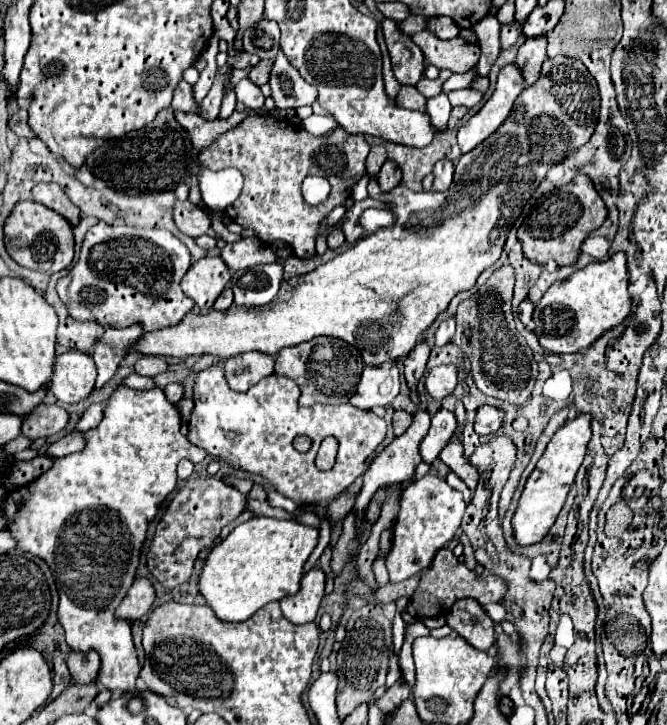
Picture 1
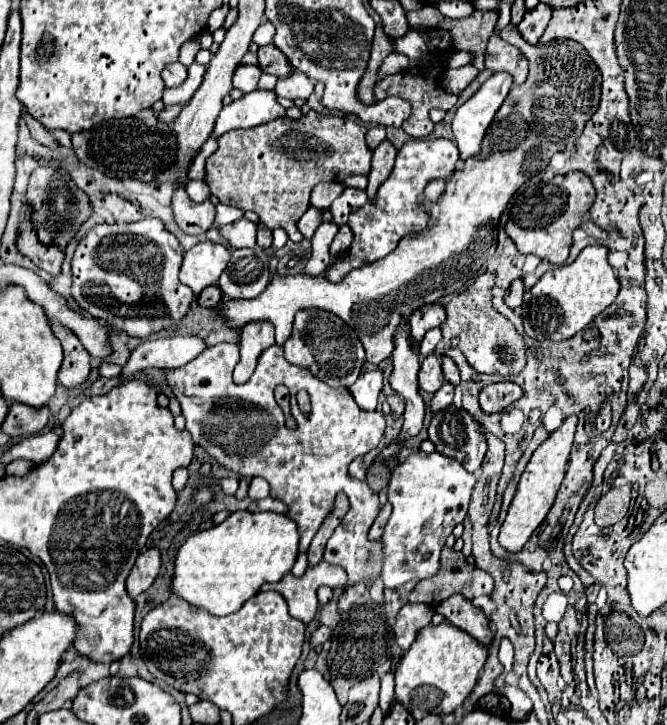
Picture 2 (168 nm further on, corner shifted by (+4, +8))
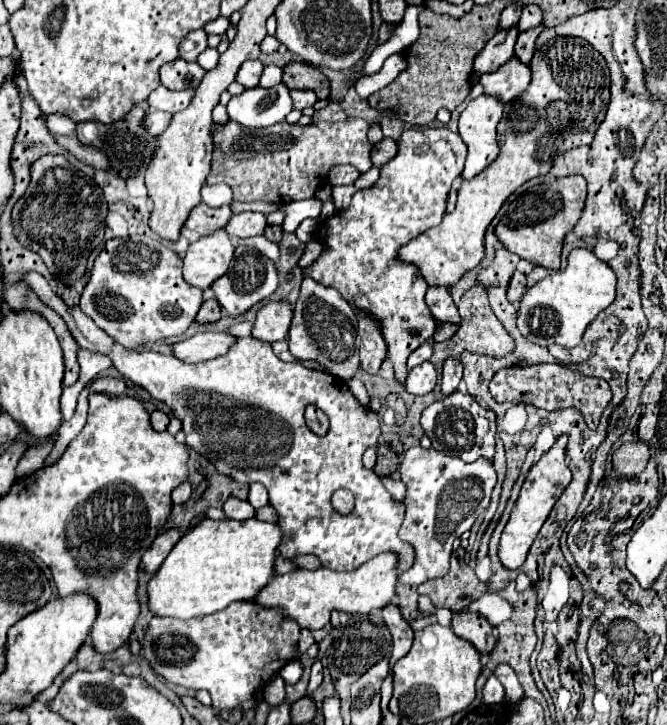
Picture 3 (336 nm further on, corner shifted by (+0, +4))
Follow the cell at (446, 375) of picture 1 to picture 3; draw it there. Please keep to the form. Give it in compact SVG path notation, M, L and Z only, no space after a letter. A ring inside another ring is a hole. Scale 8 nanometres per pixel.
M424 362L408 372L406 392L414 394L414 396L424 396L424 394L430 394L436 384L438 384L438 374L436 374L434 364Z

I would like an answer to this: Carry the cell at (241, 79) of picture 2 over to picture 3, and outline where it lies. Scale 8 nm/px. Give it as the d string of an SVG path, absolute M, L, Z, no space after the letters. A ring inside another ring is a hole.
M246 60L236 74L236 82L240 82L244 88L254 88L254 86L258 86L262 70L264 70L264 66L260 60Z

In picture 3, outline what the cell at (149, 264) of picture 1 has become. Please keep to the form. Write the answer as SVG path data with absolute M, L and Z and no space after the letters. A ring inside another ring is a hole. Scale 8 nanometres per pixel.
M144 234L108 240L94 260L90 282L80 298L80 310L124 348L138 348L184 334L200 306L202 290L184 282L182 258Z

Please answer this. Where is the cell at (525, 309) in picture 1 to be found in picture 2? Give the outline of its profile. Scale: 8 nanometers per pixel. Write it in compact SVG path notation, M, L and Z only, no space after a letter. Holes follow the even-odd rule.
M518 278L518 280L514 280L514 282L510 284L510 288L506 290L506 294L504 294L504 304L508 304L510 308L522 306L522 294L524 294L524 284L522 284L522 280Z

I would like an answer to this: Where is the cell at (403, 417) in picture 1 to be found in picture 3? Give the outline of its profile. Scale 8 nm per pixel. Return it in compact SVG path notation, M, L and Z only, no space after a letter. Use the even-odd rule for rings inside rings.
M390 394L390 396L386 398L386 406L396 412L396 424L398 424L398 426L404 424L404 420L406 420L406 406L404 406L404 400L402 400L400 396L396 396L396 394Z

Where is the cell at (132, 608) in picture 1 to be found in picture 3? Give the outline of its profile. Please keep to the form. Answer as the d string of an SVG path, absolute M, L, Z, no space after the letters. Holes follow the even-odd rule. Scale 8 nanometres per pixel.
M168 530L168 532L158 534L152 546L142 556L142 570L148 574L154 574L162 566L162 562L166 560L166 556L170 554L170 550L176 546L178 540L180 540L178 530Z

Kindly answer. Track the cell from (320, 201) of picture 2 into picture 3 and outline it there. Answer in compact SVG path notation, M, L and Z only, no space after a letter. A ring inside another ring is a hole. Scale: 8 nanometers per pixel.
M310 198L310 200L300 200L300 202L290 202L290 204L280 204L278 210L284 212L284 222L282 222L282 232L290 234L298 228L298 224L306 218L318 218L322 210L322 200L320 198Z

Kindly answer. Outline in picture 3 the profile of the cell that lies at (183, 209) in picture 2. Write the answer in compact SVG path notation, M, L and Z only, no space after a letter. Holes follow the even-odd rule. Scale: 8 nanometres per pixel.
M200 202L188 216L184 228L200 234L200 236L208 236L214 234L216 230L224 228L226 222L230 220L232 212L228 206L220 206L220 208L210 208L204 202Z

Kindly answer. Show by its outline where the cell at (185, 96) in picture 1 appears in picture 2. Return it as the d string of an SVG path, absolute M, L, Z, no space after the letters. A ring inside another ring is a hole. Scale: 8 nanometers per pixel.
M172 62L162 70L162 80L168 88L180 86L186 80L186 66L180 62Z

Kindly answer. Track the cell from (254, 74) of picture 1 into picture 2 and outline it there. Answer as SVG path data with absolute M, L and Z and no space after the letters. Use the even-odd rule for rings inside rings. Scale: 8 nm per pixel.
M274 44L260 46L260 50L258 50L258 60L260 60L262 72L274 74L274 76L278 76L278 78L286 78L286 76L292 72L292 66L290 66L288 58L286 58L280 50L276 50Z

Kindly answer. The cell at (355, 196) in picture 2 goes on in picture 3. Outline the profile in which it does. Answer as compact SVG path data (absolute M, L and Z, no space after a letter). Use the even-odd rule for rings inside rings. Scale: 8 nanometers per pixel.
M354 182L348 186L334 186L332 188L332 198L334 198L334 206L336 210L346 210L350 206L350 198L358 188L354 188Z

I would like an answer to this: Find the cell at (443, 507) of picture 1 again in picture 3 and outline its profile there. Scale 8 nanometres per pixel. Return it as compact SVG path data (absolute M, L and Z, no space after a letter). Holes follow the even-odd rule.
M418 446L404 452L400 474L402 482L406 484L406 518L398 536L414 548L416 558L412 568L400 574L398 582L420 586L448 572L452 544L466 530L470 530L474 520L488 508L490 494L496 484L496 472L484 458L466 464L456 456Z

